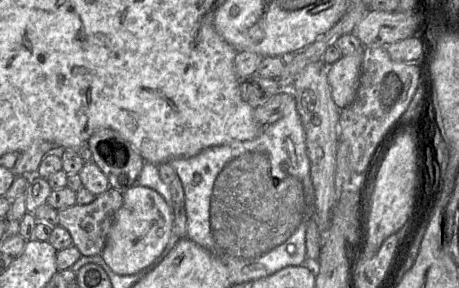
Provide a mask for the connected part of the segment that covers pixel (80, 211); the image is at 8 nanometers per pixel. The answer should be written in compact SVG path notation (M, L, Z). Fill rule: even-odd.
M109 187L89 204L58 210L58 225L69 232L81 255L99 255L122 203L123 194Z

